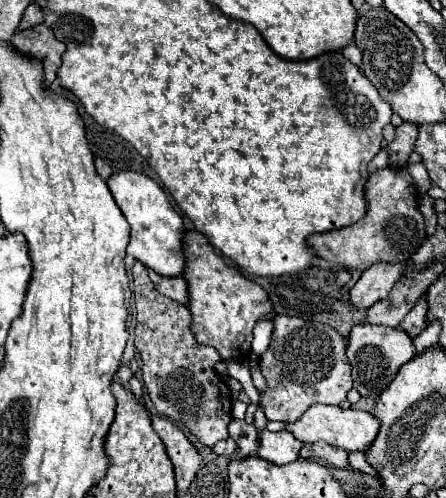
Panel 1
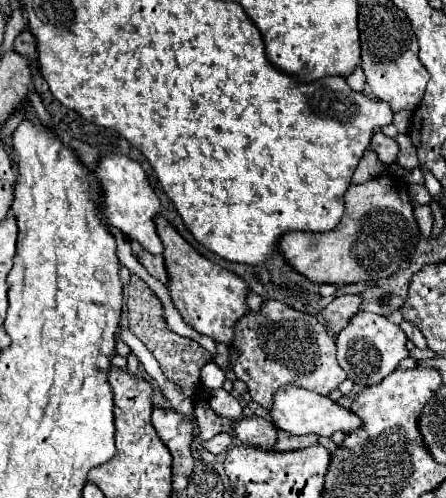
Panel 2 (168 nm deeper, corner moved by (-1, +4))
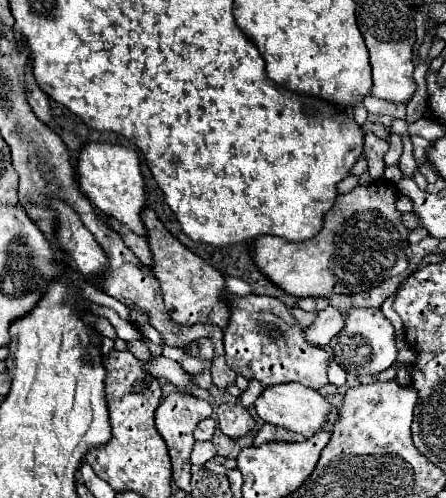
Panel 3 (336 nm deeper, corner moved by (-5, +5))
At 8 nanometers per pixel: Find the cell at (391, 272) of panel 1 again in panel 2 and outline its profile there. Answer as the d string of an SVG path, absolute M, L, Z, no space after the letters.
M357 293L357 295L339 295L335 297L325 309L323 309L323 317L327 321L327 327L331 333L339 333L347 323L349 319L361 311L361 303L363 303L363 297Z

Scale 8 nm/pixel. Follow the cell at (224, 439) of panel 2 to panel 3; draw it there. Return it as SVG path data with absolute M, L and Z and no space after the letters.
M195 442L193 450L191 450L191 456L189 456L189 462L193 466L203 466L215 454L217 454L217 448L215 448L213 442Z

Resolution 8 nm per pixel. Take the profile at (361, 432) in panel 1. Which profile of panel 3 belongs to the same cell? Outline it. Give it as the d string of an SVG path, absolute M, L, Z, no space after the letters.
M275 384L265 388L259 394L259 398L255 400L255 410L263 422L273 426L285 426L287 430L295 430L305 438L309 438L323 428L323 422L327 420L331 404L313 388L307 388L301 384Z

